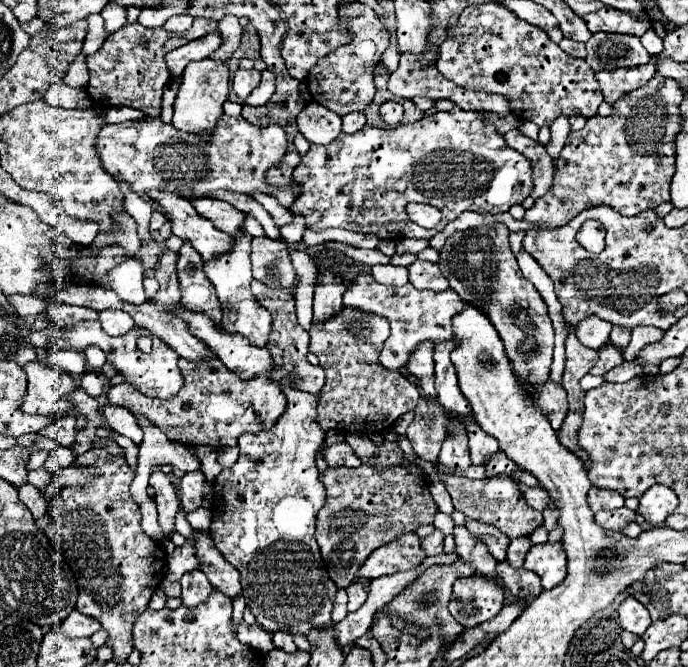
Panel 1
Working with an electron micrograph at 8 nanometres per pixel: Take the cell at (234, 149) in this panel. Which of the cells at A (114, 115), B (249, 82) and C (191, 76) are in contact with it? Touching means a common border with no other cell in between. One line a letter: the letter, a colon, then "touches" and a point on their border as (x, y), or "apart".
A: touches (125, 120)
B: apart
C: touches (195, 132)

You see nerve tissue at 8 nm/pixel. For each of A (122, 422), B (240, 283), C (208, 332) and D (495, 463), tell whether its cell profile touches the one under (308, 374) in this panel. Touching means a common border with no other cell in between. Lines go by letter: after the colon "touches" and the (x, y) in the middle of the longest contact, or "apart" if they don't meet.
A: apart
B: touches (263, 307)
C: touches (272, 361)
D: apart

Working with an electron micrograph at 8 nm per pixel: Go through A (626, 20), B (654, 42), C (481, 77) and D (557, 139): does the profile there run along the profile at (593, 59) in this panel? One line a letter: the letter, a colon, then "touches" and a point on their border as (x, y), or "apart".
A: touches (616, 32)
B: touches (644, 47)
C: touches (589, 65)
D: apart

